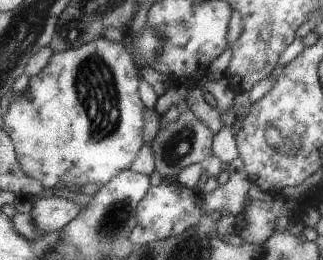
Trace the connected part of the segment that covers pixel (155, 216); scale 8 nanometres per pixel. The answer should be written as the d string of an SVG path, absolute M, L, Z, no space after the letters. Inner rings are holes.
M163 183L157 187L150 187L146 198L142 199L137 208L139 225L144 229L152 230L162 239L184 234L191 226L198 226L197 220L200 215L205 214L199 205L200 202L200 193L184 184Z

